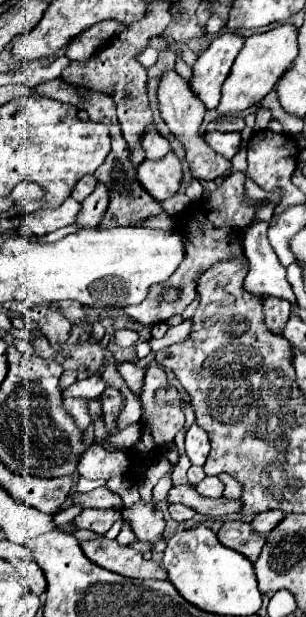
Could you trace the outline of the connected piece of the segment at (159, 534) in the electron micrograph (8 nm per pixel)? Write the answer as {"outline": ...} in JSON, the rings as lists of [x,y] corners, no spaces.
{"outline":[[[136,502],[134,506],[122,510],[122,516],[130,522],[136,538],[152,546],[152,552],[162,552],[166,548],[164,516],[152,502],[150,504]]]}

